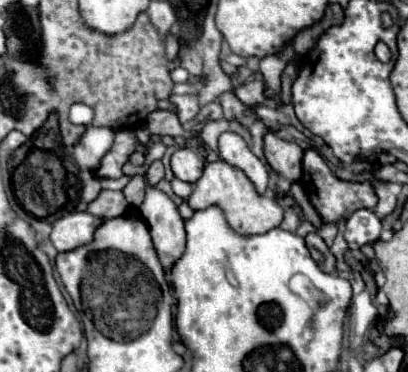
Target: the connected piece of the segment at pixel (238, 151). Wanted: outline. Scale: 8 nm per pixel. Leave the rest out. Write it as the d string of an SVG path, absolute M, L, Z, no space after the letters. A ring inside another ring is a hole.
M223 133L219 137L219 157L231 167L241 169L247 179L255 185L257 193L263 195L267 191L267 169L265 165L251 153L247 143L237 133Z

